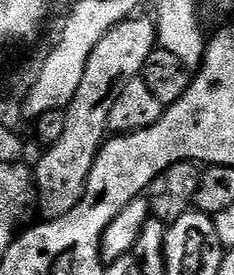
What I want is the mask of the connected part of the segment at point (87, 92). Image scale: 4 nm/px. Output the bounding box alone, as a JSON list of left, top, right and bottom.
[33,18,157,216]

